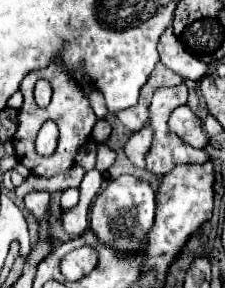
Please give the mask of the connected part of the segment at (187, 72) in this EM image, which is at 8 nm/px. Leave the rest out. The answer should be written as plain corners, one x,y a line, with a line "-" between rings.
169,25
169,29
165,29
165,33
161,35
161,41
157,45
157,51
161,55
161,63
167,65
169,69
173,69
175,73
179,73
183,79
199,79
207,73
207,65
187,51
183,47
180,39
175,37
173,27

